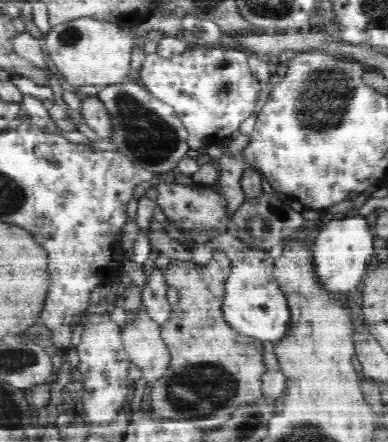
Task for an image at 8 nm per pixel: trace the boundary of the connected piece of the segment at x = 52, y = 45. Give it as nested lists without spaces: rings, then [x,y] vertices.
[[[80,17],[69,21],[66,24],[54,26],[46,33],[48,35],[46,46],[50,58],[61,74],[66,87],[77,90],[78,87],[86,84],[108,86],[124,82],[135,76],[130,68],[130,55],[135,45],[135,38],[130,29],[121,27],[115,21],[103,21],[94,17]]]

